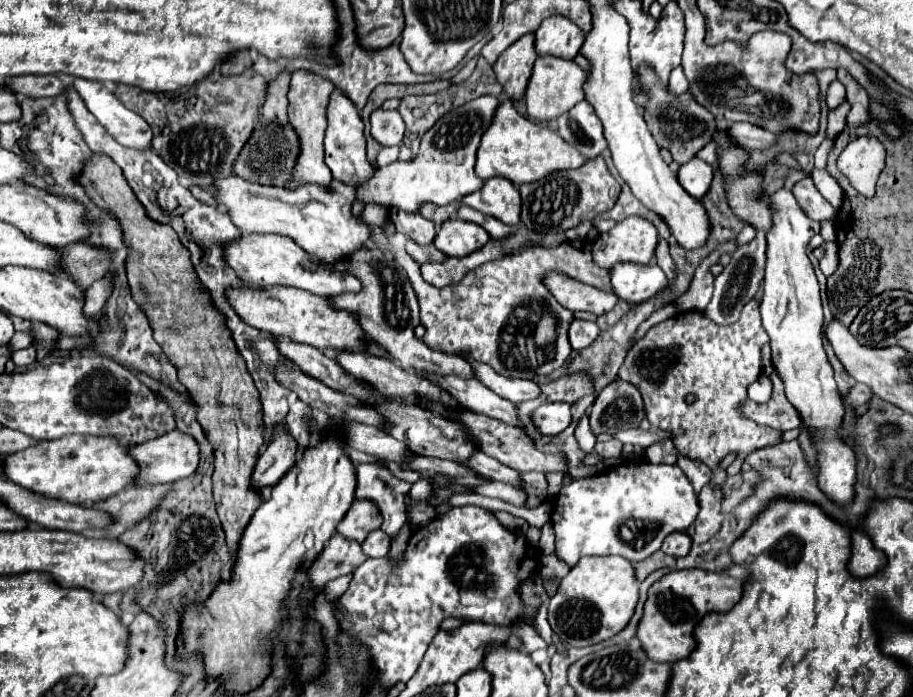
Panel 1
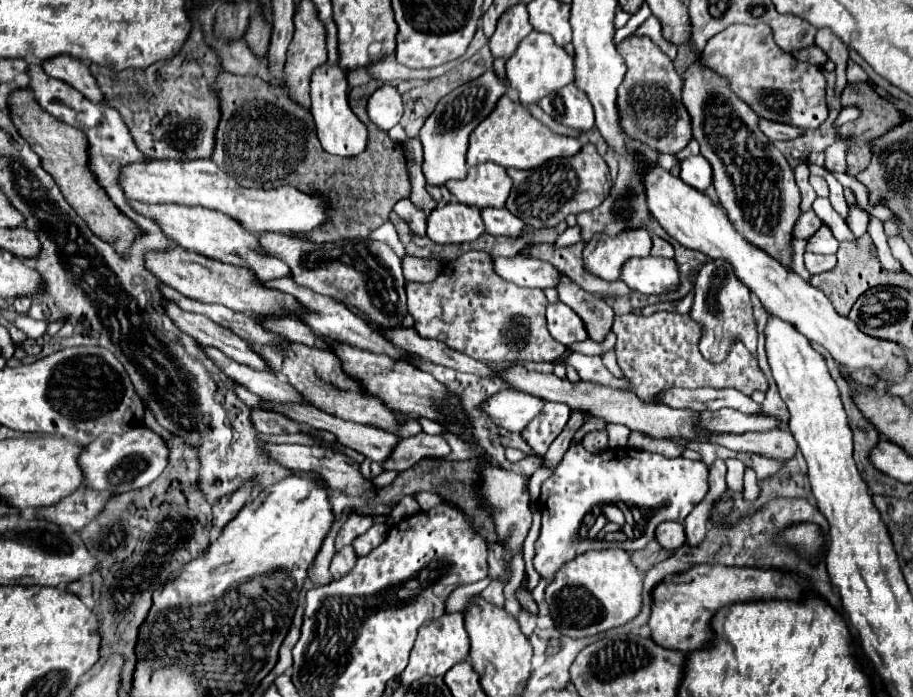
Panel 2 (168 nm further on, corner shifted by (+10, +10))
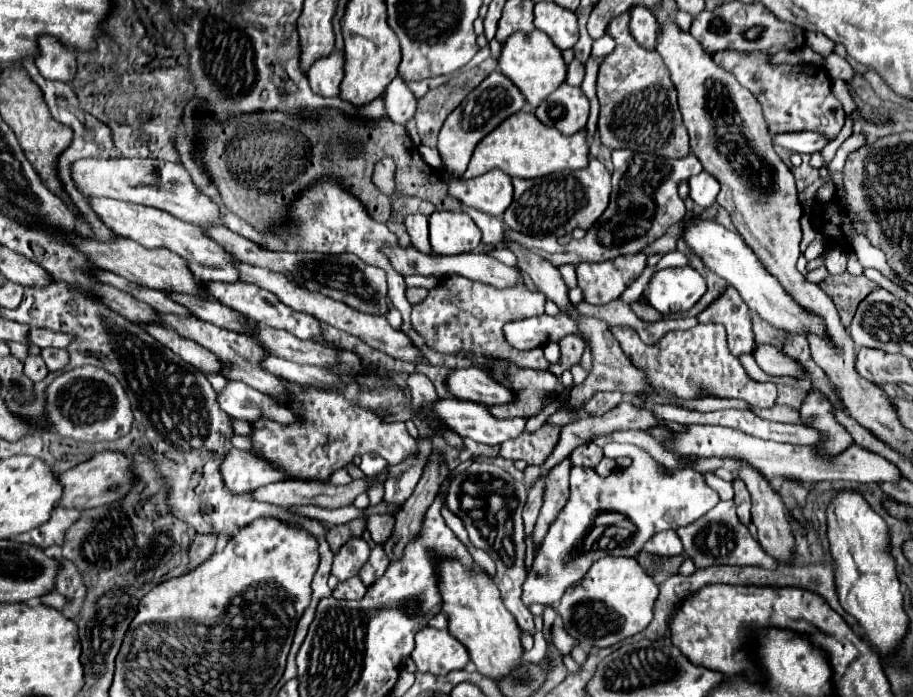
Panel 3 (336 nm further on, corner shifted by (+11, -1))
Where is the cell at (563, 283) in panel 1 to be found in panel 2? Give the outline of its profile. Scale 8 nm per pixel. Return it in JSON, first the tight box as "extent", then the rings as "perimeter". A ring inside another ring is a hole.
{"extent":[493,255,561,289],"perimeter":[[[515,255],[511,259],[507,257],[493,257],[495,271],[521,287],[537,287],[537,289],[557,289],[561,271],[557,267],[551,267],[549,261],[543,259],[533,259],[533,257],[523,257]]]}

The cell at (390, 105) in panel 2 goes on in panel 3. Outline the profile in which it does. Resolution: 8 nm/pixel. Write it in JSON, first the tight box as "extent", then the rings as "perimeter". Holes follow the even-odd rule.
{"extent":[384,76,416,124],"perimeter":[[[398,76],[390,82],[390,86],[386,88],[386,94],[384,94],[384,102],[386,102],[386,112],[388,112],[388,118],[396,124],[406,124],[414,112],[416,112],[416,98],[414,94],[410,92],[408,84]]]}

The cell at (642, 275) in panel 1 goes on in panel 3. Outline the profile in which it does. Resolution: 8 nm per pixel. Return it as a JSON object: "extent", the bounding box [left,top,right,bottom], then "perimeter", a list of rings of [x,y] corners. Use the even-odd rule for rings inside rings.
{"extent":[644,266,706,316],"perimeter":[[[690,266],[664,268],[652,276],[644,290],[646,300],[658,312],[672,316],[688,312],[706,292],[706,280]]]}

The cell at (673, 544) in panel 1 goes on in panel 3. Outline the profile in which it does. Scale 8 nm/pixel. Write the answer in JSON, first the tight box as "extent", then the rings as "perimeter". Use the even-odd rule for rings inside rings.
{"extent":[644,530,684,556],"perimeter":[[[674,530],[654,534],[654,538],[650,538],[650,542],[646,542],[644,550],[650,554],[658,554],[658,556],[678,556],[684,552],[682,542]]]}

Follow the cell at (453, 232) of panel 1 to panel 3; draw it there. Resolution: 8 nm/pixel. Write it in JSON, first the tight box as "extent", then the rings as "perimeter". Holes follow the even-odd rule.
{"extent":[430,212,480,254],"perimeter":[[[434,212],[430,216],[430,244],[434,254],[472,252],[480,240],[480,228],[464,212]]]}

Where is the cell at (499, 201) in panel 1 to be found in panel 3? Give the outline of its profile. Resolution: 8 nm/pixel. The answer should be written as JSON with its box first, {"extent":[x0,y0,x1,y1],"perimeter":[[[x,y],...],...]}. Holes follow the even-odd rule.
{"extent":[450,170,512,216],"perimeter":[[[490,170],[482,176],[460,180],[450,180],[450,190],[464,206],[472,206],[490,216],[502,216],[512,202],[512,182],[502,170]]]}

